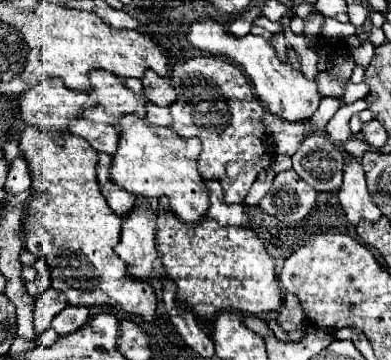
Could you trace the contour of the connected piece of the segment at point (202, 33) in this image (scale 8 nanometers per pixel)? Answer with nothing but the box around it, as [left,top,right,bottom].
[186,17,322,121]

